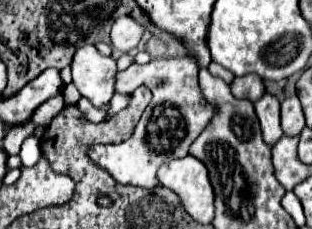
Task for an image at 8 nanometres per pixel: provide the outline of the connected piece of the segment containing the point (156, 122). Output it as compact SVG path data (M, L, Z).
M182 56L182 58L158 58L158 60L152 60L152 62L144 64L144 66L132 64L126 70L116 74L116 88L114 90L118 90L118 80L128 80L130 82L128 90L136 90L138 86L148 86L150 92L152 92L152 104L144 110L144 114L142 114L134 134L126 142L114 144L114 146L94 144L94 146L88 148L88 156L92 158L92 162L96 162L104 170L108 170L108 174L120 184L130 184L130 186L140 186L140 188L154 188L158 184L156 182L158 168L164 162L168 162L168 160L188 156L190 144L198 138L198 134L210 122L214 110L212 110L212 106L208 106L208 102L204 102L204 96L200 94L200 88L198 88L198 66L188 56Z

